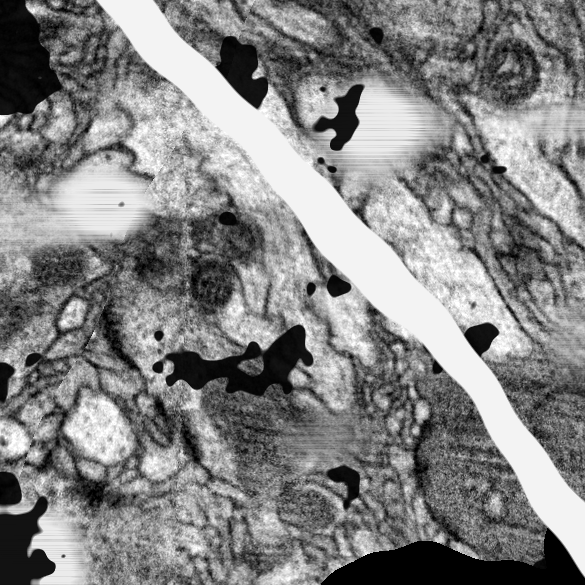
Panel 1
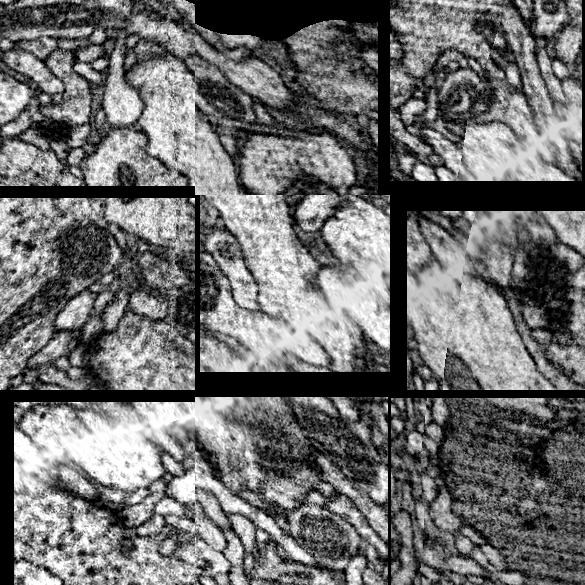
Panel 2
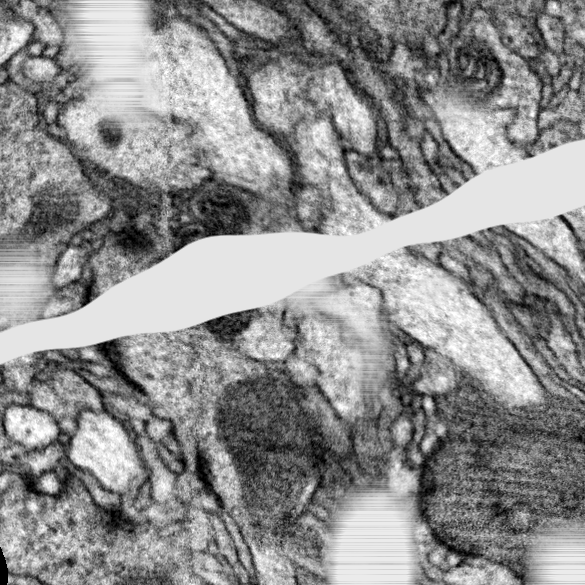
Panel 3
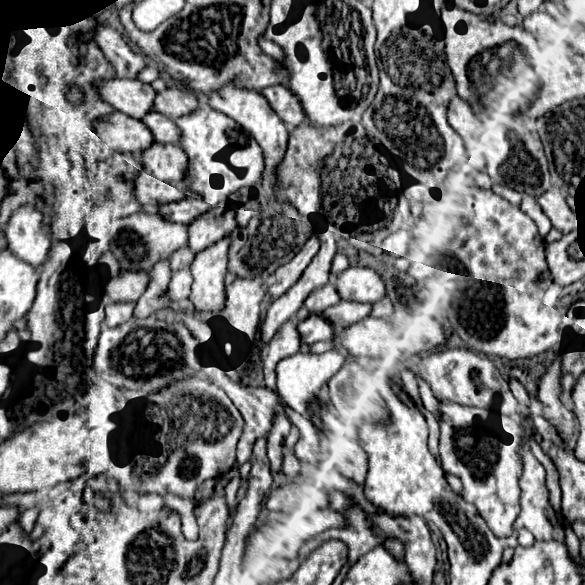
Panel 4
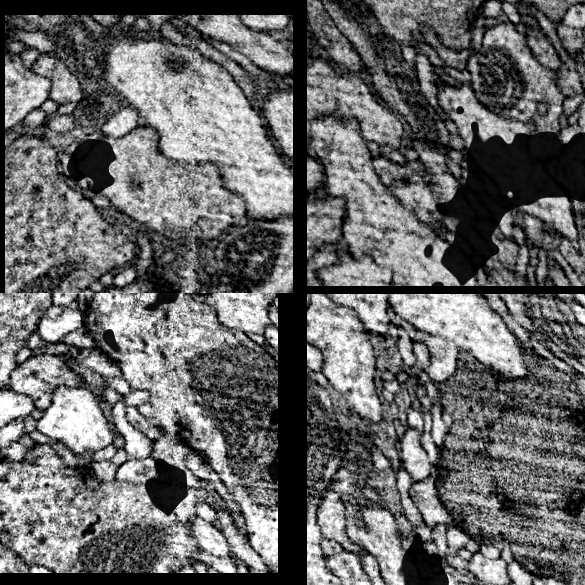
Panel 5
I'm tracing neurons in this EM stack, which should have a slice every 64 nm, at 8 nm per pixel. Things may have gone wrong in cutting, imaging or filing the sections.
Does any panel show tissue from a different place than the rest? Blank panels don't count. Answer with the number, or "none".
4

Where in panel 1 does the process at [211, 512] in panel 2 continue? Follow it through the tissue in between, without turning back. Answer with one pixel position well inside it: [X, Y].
[200, 492]

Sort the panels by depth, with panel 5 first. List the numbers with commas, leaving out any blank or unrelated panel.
5, 3, 1, 2

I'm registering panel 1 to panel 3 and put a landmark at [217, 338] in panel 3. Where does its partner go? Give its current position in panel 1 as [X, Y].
[201, 307]

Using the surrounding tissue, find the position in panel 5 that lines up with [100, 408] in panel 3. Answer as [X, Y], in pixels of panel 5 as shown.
[78, 387]

